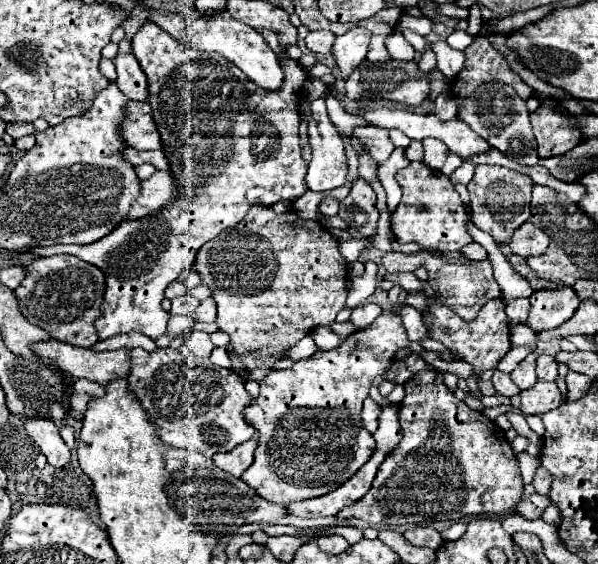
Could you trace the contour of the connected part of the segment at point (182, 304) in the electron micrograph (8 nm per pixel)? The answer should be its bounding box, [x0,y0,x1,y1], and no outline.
[169,293,199,315]

